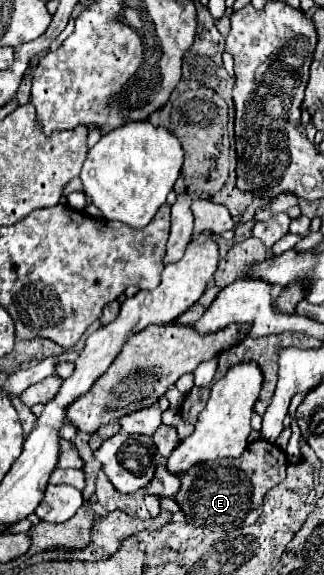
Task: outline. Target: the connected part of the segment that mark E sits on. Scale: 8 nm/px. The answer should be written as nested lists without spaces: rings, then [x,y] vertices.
[[[263,438],[251,442],[251,446],[239,458],[219,458],[191,466],[177,478],[181,482],[175,502],[185,514],[191,526],[209,530],[237,530],[253,524],[261,516],[261,502],[269,488],[285,480],[287,454],[277,444]]]

